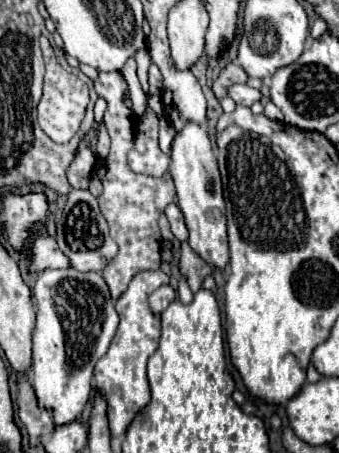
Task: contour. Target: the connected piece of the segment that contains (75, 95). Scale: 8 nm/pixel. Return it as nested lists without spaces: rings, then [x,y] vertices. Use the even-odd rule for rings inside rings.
[[[41,36],[41,50],[43,50],[43,58],[45,58],[45,84],[43,84],[43,96],[41,102],[37,106],[37,122],[41,126],[41,130],[57,144],[65,144],[69,142],[77,130],[81,128],[83,116],[85,116],[85,108],[89,104],[89,90],[85,86],[83,80],[79,80],[75,74],[63,70],[53,54],[53,48],[49,44],[49,40],[45,36]]]

